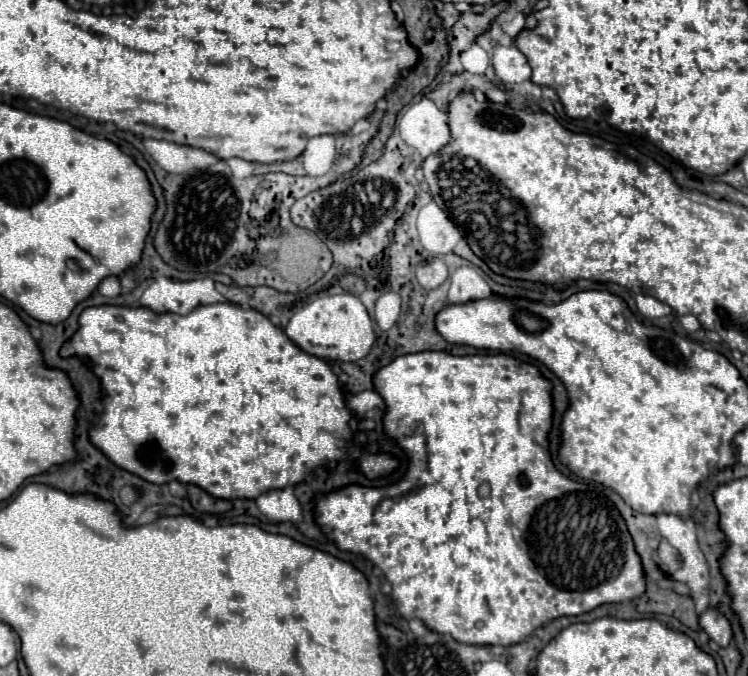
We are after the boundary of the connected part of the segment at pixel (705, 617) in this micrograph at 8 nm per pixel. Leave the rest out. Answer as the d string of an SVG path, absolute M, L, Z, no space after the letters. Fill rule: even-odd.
M708 608L700 616L700 626L720 646L728 646L730 644L730 640L732 640L732 624L730 624L730 620L718 608Z

